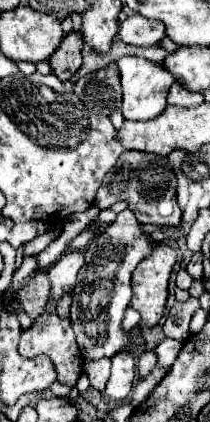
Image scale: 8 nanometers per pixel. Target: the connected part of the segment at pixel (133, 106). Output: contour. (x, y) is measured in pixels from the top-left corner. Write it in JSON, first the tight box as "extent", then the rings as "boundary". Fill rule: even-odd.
{"extent":[118,56,174,120],"boundary":[[[124,56],[118,62],[120,82],[122,82],[122,114],[126,120],[152,120],[166,108],[168,88],[174,84],[174,76],[164,70],[160,64],[154,64],[146,58]]]}

